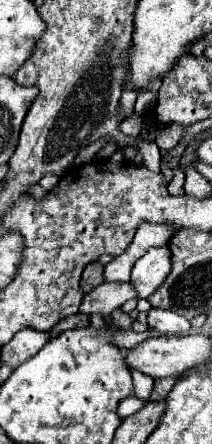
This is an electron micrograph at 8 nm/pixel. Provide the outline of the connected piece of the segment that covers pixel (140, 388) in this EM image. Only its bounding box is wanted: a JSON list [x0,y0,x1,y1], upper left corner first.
[130,370,154,400]

